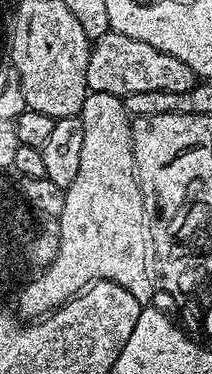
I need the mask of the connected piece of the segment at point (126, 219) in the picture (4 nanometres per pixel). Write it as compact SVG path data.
M101 92L88 93L79 118L82 122L82 159L74 182L70 182L70 186L64 189L64 205L59 217L60 239L55 245L56 257L48 260L48 268L44 272L19 289L19 315L24 318L47 316L49 312L61 308L66 301L98 280L121 284L123 288L130 290L130 294L134 294L134 298L138 298L141 306L151 292L150 284L154 273L148 265L150 228L146 223L144 195L136 177L136 163L132 153L132 120L121 97Z

